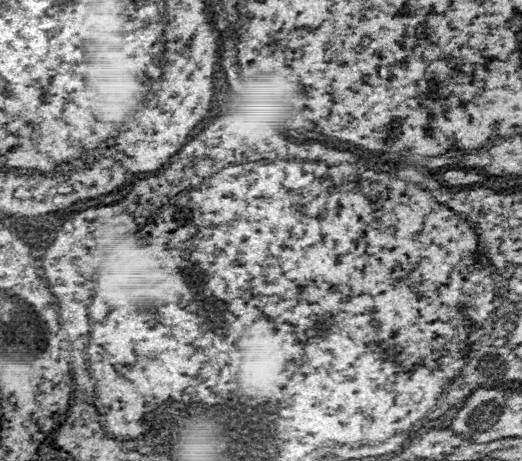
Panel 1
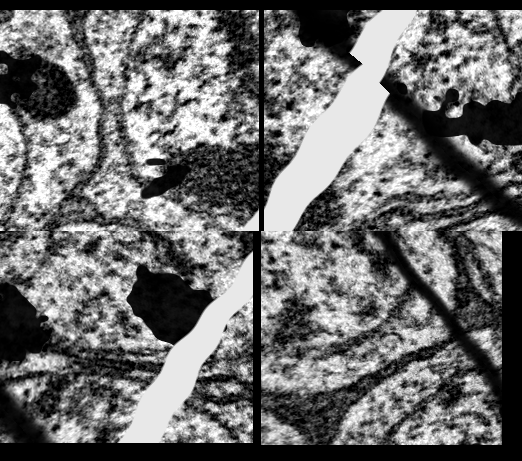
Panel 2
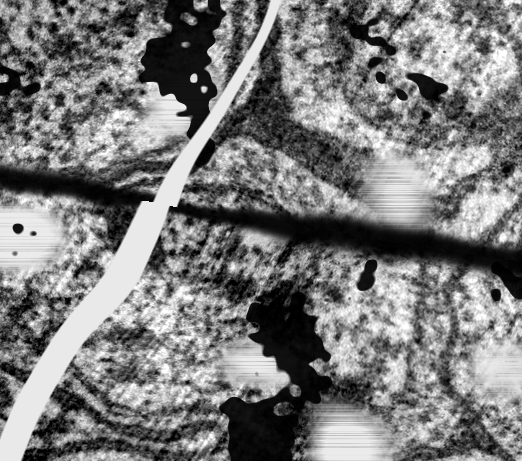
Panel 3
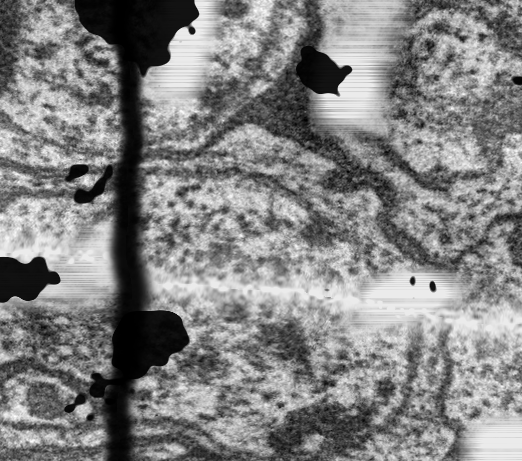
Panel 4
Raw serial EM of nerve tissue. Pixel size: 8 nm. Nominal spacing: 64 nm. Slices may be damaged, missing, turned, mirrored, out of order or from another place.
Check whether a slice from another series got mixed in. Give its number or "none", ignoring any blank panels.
none

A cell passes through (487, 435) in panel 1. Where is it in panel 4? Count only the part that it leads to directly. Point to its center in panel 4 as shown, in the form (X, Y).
(35, 399)

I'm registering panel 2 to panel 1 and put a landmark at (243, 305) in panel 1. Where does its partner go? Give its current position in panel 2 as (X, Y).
(279, 37)

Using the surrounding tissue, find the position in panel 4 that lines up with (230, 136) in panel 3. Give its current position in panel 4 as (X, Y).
(241, 120)

